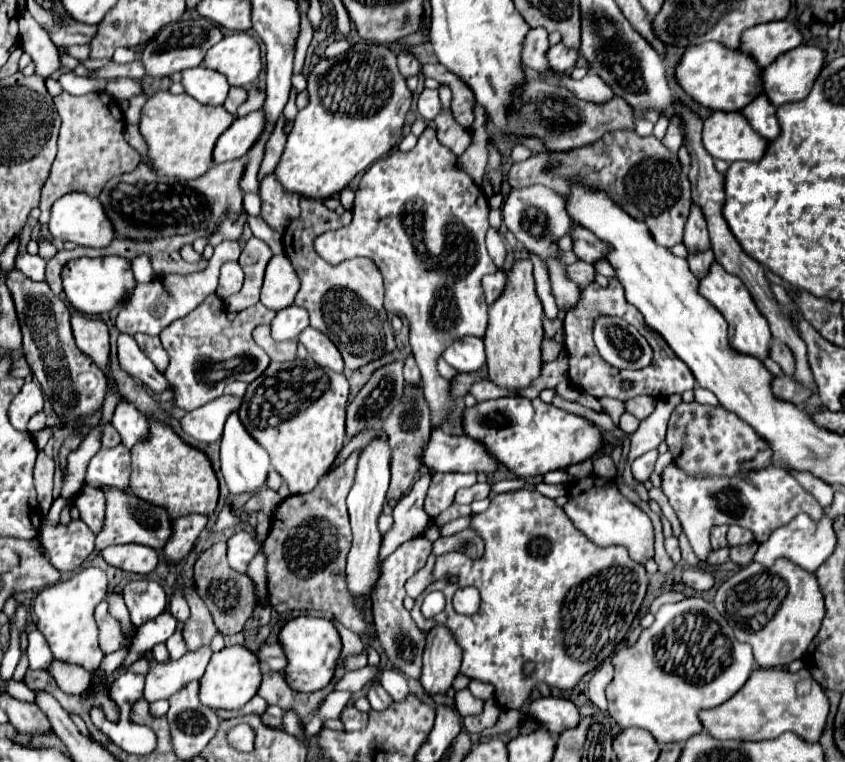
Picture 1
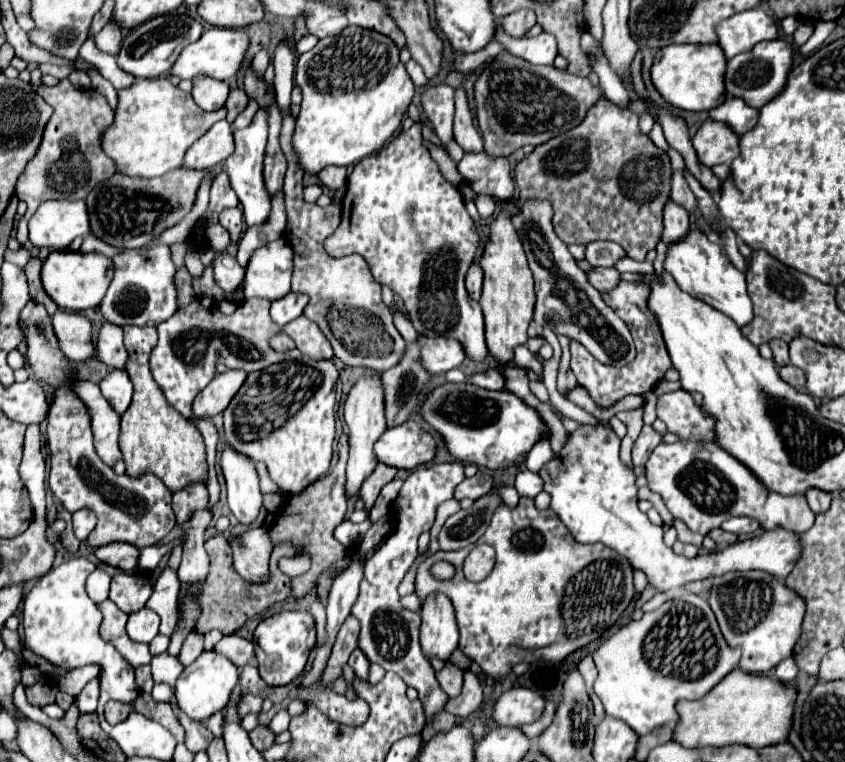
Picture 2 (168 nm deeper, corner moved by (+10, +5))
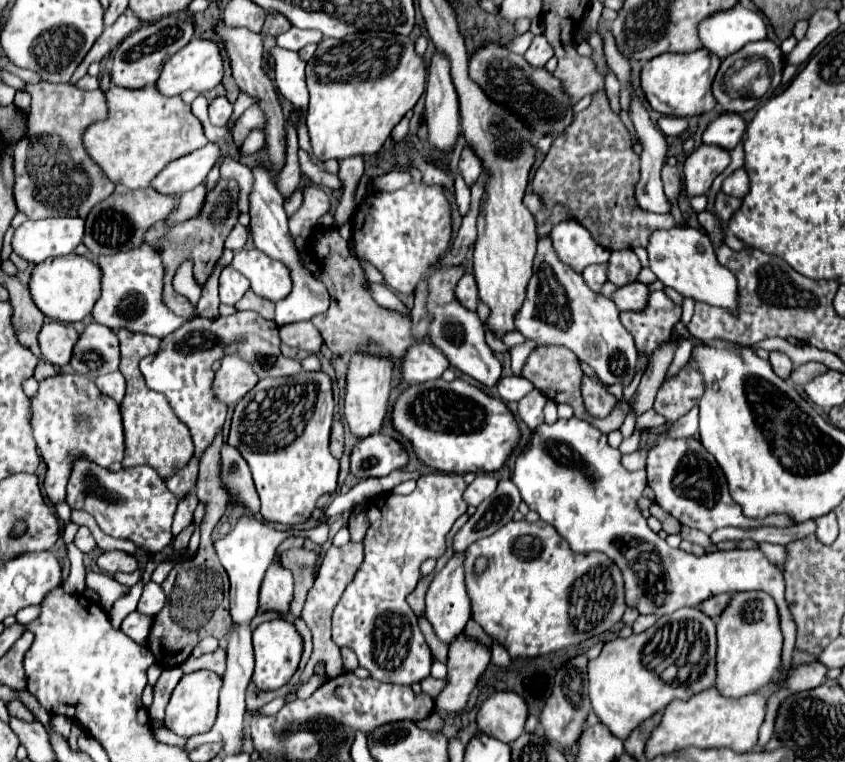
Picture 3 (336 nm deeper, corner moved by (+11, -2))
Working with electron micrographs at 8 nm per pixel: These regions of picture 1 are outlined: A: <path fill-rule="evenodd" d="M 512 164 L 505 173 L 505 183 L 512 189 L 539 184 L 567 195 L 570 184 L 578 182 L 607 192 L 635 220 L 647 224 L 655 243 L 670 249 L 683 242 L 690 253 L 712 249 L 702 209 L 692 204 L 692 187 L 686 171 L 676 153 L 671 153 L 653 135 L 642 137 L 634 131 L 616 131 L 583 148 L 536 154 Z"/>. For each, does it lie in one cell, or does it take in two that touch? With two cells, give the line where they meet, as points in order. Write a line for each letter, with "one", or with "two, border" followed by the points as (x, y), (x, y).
A: two, border (692, 204), (684, 223), (683, 241)

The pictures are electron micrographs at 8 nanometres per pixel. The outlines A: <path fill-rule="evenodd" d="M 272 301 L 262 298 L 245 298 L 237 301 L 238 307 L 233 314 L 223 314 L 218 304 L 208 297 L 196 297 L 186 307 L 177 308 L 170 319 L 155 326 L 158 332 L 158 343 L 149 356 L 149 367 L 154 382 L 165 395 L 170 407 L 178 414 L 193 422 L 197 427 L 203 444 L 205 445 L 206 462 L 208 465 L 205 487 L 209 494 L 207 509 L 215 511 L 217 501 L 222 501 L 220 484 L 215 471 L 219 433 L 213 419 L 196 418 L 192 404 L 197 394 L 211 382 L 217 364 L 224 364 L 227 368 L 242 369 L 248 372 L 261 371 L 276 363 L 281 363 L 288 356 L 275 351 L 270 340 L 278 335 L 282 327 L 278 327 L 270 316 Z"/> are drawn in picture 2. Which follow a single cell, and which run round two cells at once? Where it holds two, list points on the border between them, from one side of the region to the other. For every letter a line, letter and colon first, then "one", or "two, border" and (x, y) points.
A: one

